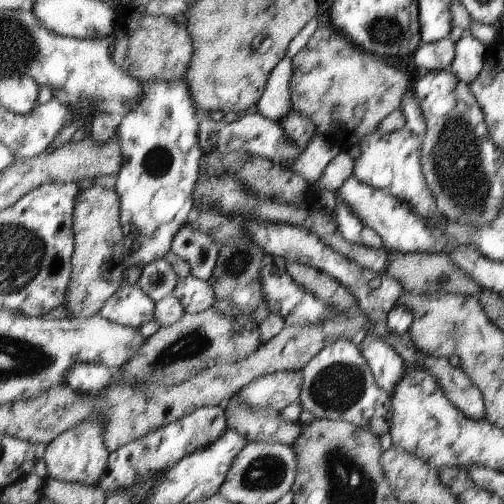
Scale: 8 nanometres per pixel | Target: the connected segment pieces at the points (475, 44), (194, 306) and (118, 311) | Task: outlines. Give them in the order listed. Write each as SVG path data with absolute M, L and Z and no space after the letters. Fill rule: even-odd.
M465 32L455 43L455 57L448 70L470 85L482 70L487 50L487 45Z
M191 274L179 279L173 296L182 303L186 313L207 311L215 303L215 289L212 285Z
M126 280L116 294L107 300L99 312L106 320L135 329L153 320L155 301L137 284L130 286Z

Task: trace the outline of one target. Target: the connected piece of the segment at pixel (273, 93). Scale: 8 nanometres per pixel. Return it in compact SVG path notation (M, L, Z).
M286 54L270 73L264 92L256 104L262 116L282 122L292 110L290 81L293 69L293 59Z

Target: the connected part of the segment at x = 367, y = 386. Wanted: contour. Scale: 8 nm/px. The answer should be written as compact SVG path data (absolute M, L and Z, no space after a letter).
M337 340L325 346L310 362L300 370L303 373L302 394L298 402L319 419L345 420L357 427L365 428L380 438L390 431L392 424L391 396L381 389L375 380L375 375L368 366L360 349L352 341Z

